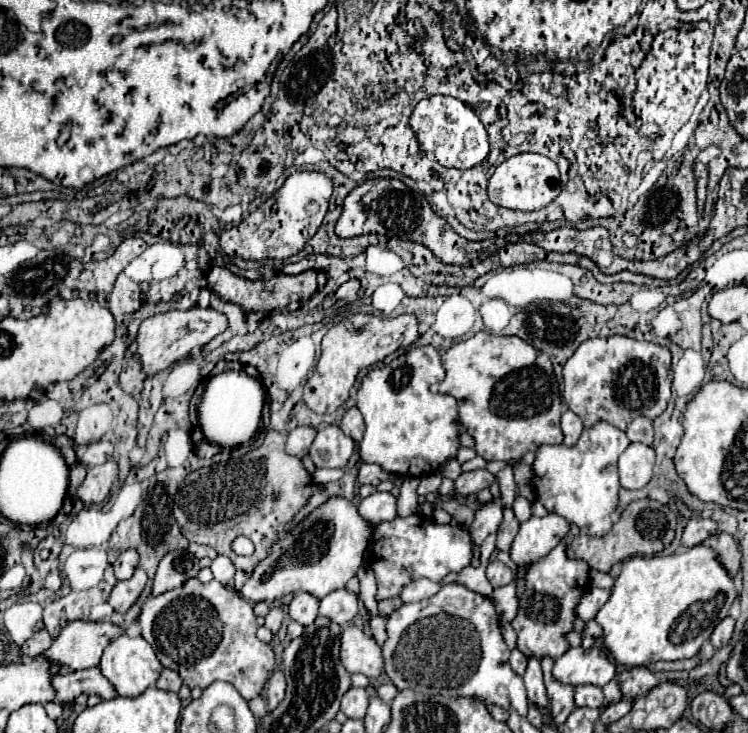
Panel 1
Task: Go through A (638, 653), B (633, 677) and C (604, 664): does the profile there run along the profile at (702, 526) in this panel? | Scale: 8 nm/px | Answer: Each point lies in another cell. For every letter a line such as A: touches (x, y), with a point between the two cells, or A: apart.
A: touches (693, 546)
B: apart
C: apart

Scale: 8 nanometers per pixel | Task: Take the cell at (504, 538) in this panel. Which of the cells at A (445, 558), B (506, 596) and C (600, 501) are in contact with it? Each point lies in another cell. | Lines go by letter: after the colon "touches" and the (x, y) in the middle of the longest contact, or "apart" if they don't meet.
A: apart
B: apart
C: apart

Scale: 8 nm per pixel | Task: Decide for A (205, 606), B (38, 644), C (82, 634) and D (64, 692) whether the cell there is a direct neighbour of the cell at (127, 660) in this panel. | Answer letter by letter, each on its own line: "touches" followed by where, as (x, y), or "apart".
A: touches (153, 650)
B: apart
C: touches (107, 645)
D: touches (109, 680)

